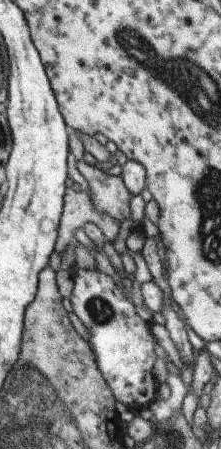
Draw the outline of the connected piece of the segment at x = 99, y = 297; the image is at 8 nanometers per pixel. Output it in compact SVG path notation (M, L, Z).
M77 267L72 268L71 273L73 283L69 301L74 314L88 330L96 366L115 400L137 413L157 397L158 384L152 374L156 360L155 338L148 330L148 323L136 314L132 303L109 276L96 269Z

